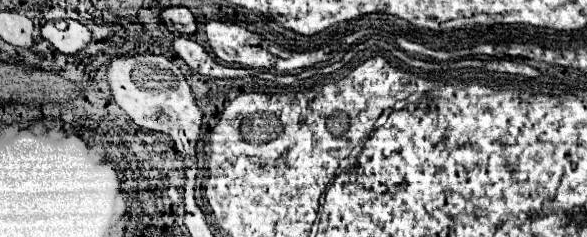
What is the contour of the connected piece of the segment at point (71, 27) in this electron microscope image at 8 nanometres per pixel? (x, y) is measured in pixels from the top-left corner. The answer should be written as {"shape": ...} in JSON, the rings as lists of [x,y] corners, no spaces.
{"shape":[[[57,20],[41,26],[41,38],[61,54],[77,54],[91,42],[91,32],[77,20]]]}

